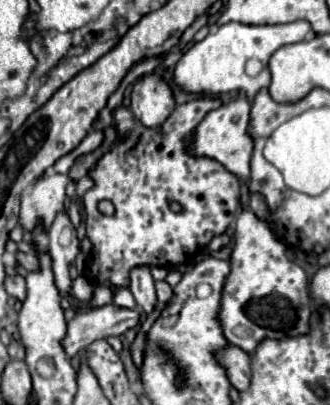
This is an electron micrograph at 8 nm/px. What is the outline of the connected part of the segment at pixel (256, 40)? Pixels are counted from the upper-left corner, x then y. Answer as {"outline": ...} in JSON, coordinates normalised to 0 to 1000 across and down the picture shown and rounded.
{"outline":[[[900,49],[882,59],[833,59],[833,64],[742,64],[724,54],[694,54],[664,69],[645,69],[609,104],[591,104],[561,138],[530,163],[530,202],[567,227],[609,232],[676,232],[730,222],[755,242],[767,242],[791,217],[815,212],[821,183],[809,178],[815,143],[833,123],[864,109],[894,109],[924,99],[942,64],[924,49]]]}

